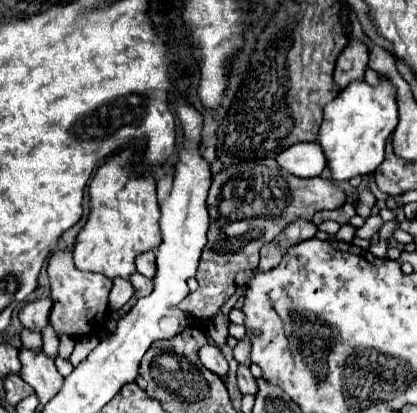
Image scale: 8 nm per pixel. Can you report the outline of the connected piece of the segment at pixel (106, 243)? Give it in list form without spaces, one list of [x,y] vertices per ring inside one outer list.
[[[131,149],[121,151],[97,169],[89,185],[91,213],[73,247],[73,261],[81,271],[101,273],[109,279],[129,279],[137,271],[135,259],[141,253],[157,249],[161,245],[161,211],[155,195],[155,181],[151,177],[139,177],[129,169],[123,169],[123,165],[127,165],[129,161]]]

